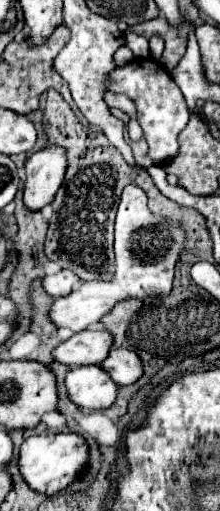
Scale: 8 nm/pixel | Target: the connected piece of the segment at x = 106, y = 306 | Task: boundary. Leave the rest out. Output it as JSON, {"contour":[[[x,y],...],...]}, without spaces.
{"contour":[[[129,183],[123,189],[115,221],[115,257],[117,257],[115,277],[111,279],[111,283],[101,281],[81,283],[81,287],[71,291],[67,297],[55,299],[55,303],[49,309],[51,323],[57,329],[71,329],[77,333],[99,323],[99,319],[107,315],[113,309],[113,305],[121,299],[131,297],[145,299],[145,297],[167,295],[171,291],[175,261],[179,257],[179,249],[183,247],[183,243],[185,233],[175,223],[149,213],[145,191],[139,185]]]}

